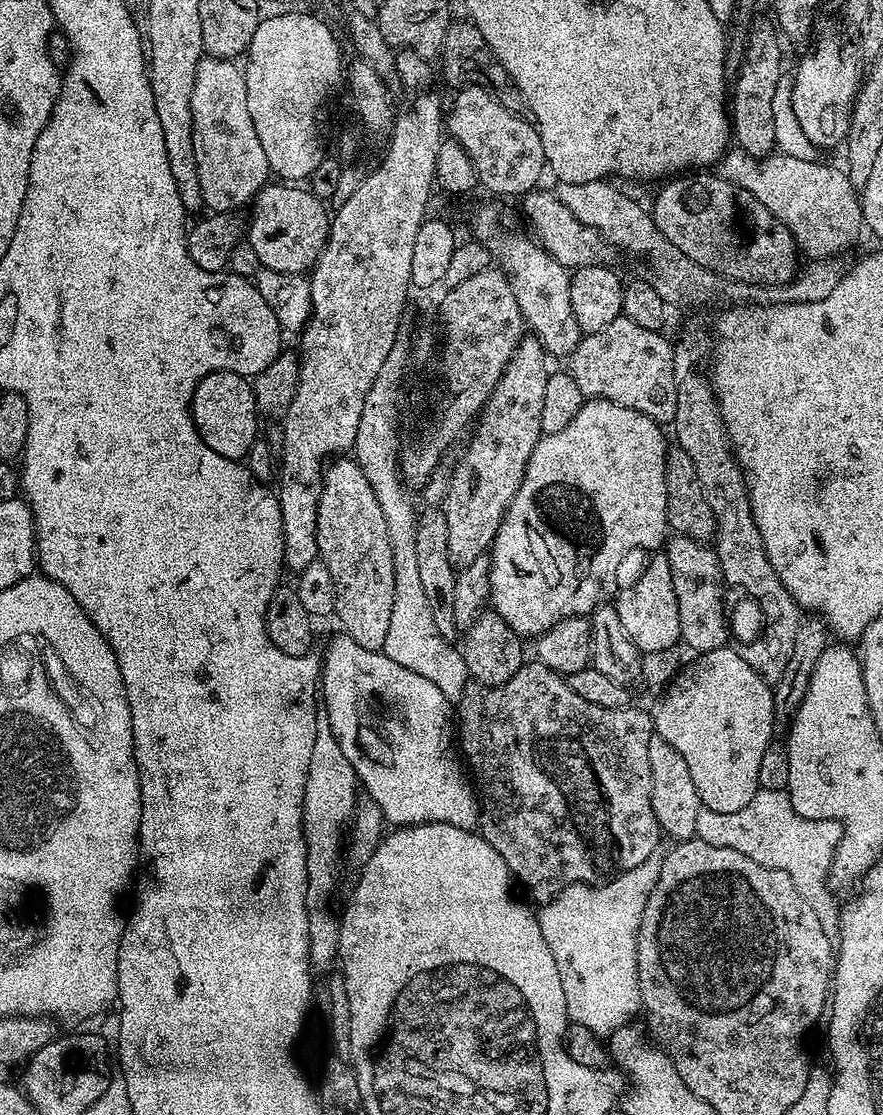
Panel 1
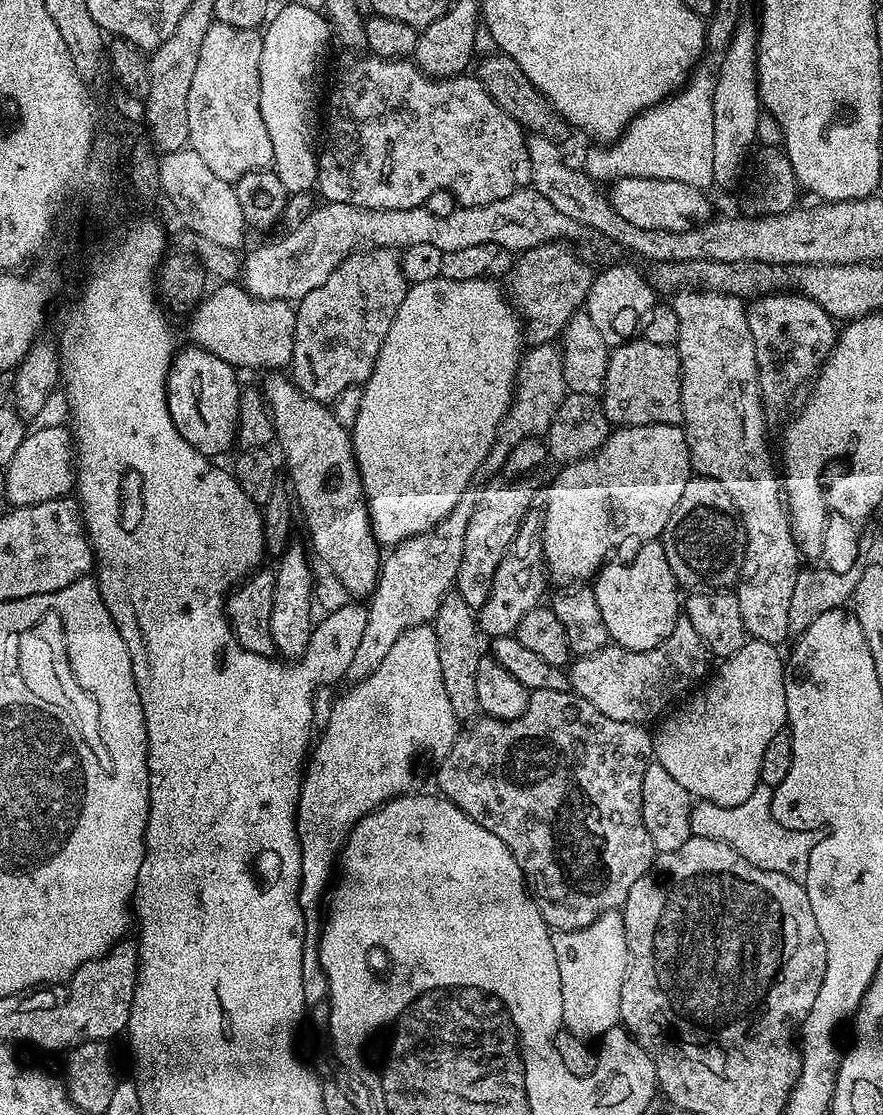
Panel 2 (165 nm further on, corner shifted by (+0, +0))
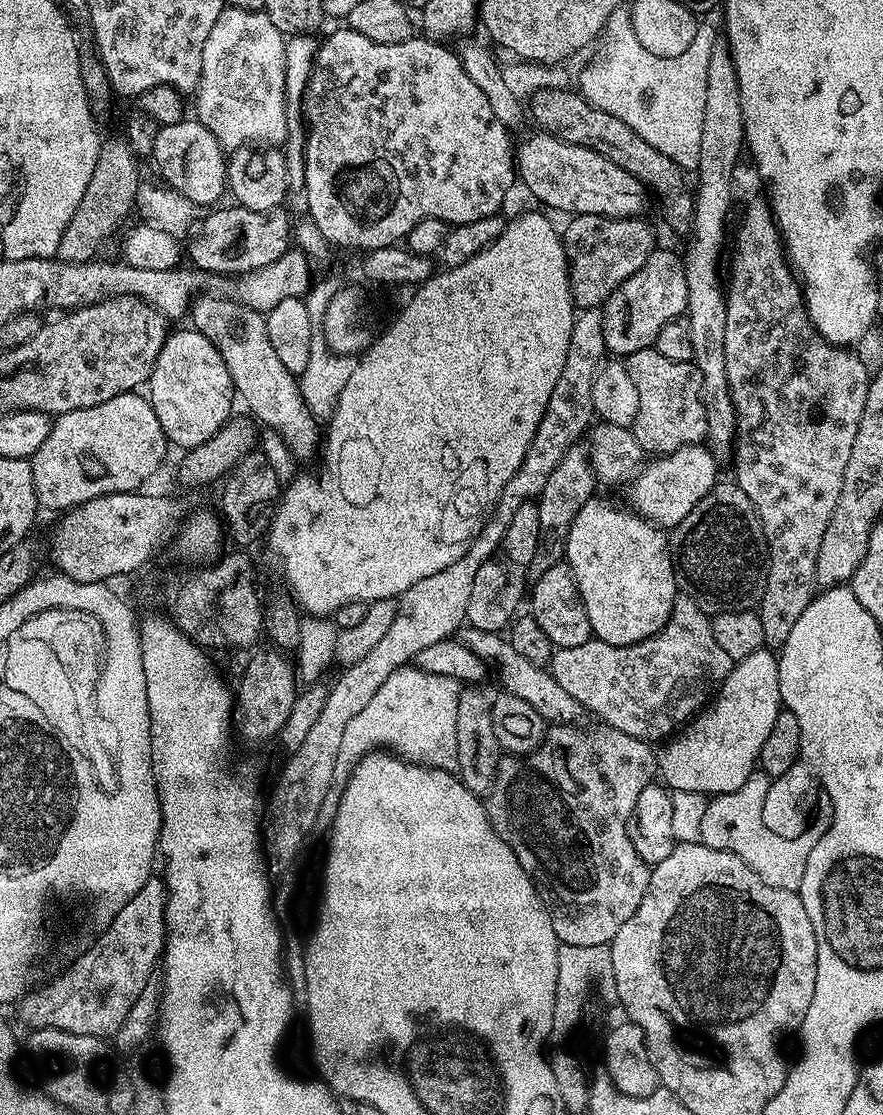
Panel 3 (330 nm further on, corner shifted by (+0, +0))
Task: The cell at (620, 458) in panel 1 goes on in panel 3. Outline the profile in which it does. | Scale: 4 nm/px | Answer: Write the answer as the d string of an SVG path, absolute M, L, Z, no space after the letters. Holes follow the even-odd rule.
M703 443L687 444L667 454L657 455L643 465L632 477L628 488L627 503L641 516L651 520L653 524L665 529L675 528L702 498L718 482L716 476L717 457Z

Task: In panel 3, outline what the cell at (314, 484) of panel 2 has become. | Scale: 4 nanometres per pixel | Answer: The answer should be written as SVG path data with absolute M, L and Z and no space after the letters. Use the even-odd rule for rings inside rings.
M200 294L190 305L191 327L201 332L222 354L230 370L233 389L244 399L249 413L264 428L273 428L286 442L297 461L317 455L322 444L322 428L316 415L306 406L297 373L282 366L278 350L268 333L265 313L219 294Z

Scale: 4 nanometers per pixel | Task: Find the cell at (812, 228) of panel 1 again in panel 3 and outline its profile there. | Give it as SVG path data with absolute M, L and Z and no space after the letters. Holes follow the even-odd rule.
M621 6L611 12L598 42L597 52L578 76L576 88L580 95L596 109L621 119L680 168L697 169L701 158L707 73L711 50L718 43L717 27L715 30L710 24L699 23L688 47L665 54L638 41L631 11Z

